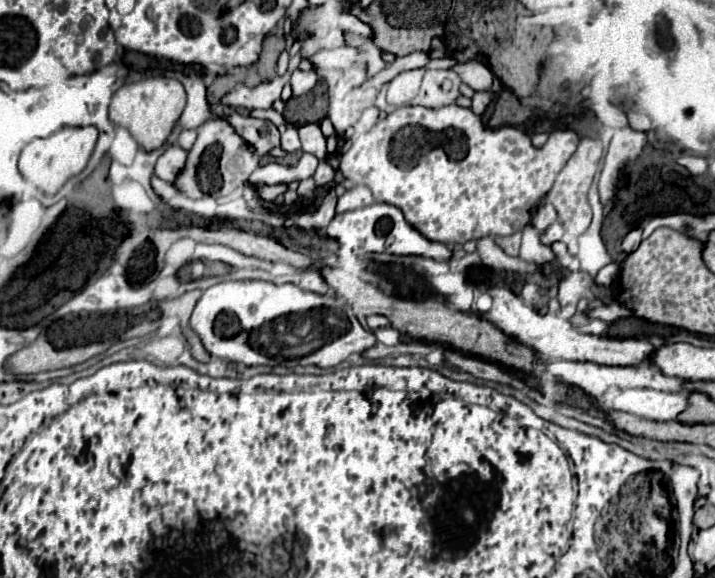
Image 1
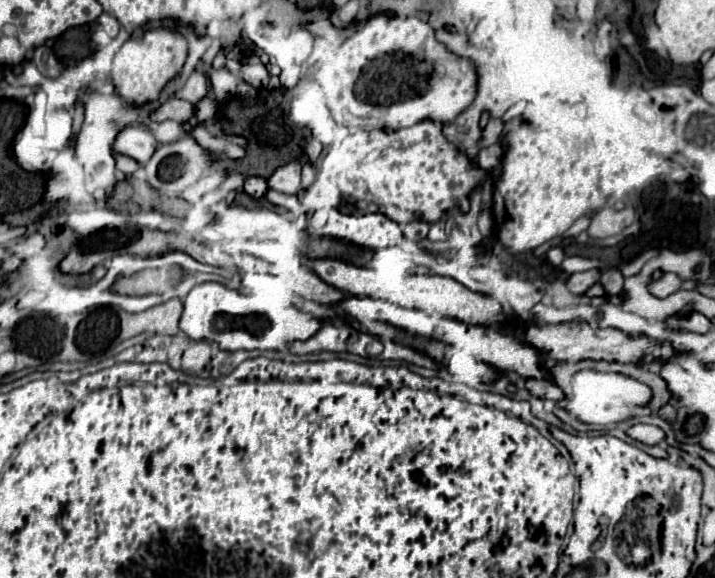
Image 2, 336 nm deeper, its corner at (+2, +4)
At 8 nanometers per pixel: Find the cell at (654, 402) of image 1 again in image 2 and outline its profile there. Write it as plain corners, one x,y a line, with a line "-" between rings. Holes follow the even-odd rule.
579,370
569,386
559,386
565,394
565,398
559,402
563,410
567,410
571,416
585,424
617,424
621,420
631,418
631,410
645,408
651,400
649,386
627,378
623,374
611,374
611,372
595,372
595,370

